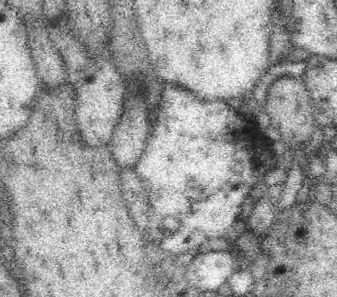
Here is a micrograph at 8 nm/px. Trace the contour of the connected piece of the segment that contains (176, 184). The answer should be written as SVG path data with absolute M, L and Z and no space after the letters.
M163 87L159 114L150 129L145 150L134 172L149 196L149 236L173 254L191 256L202 252L203 244L226 237L238 220L241 204L269 169L277 167L271 157L270 141L263 136L258 120L242 118L236 106L223 100L197 100L187 89Z

